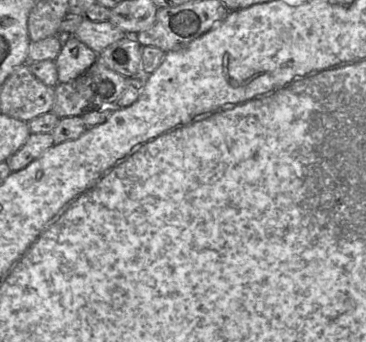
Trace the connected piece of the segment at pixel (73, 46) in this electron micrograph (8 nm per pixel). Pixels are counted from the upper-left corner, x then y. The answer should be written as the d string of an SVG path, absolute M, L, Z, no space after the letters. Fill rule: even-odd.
M74 35L63 38L61 51L54 60L60 83L77 78L98 60L98 54Z

